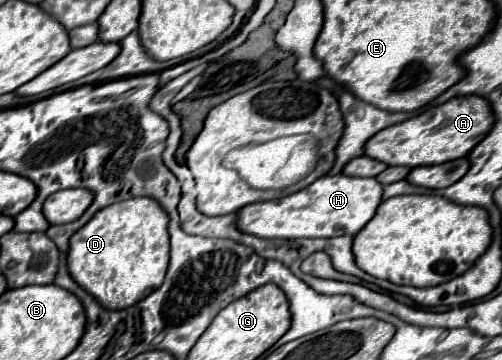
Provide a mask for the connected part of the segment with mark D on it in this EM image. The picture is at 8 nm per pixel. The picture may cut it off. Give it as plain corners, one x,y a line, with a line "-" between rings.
130,198
102,208
72,238
68,272
104,308
122,310
154,292
168,268
168,214
152,198

